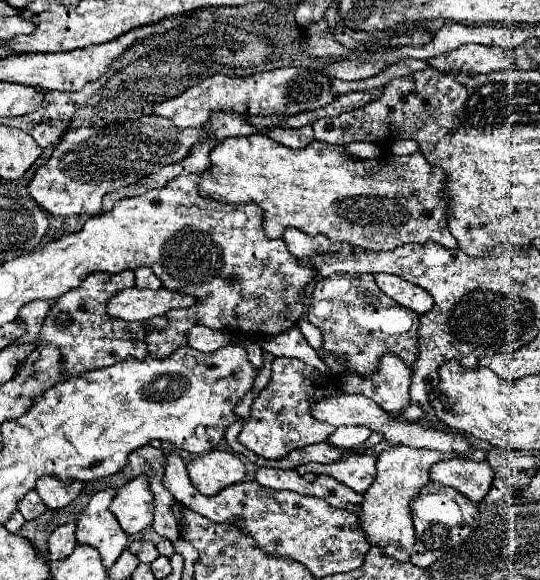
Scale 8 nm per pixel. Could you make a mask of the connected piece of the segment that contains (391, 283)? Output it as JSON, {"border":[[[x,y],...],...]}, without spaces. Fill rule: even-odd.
{"border":[[[377,273],[375,281],[377,281],[379,289],[385,295],[389,295],[399,305],[403,305],[403,307],[407,307],[407,309],[411,309],[411,311],[415,311],[419,315],[423,315],[429,309],[433,309],[431,295],[425,289],[421,289],[421,287],[417,287],[417,285],[401,279],[401,277],[387,275],[387,273]]]}

